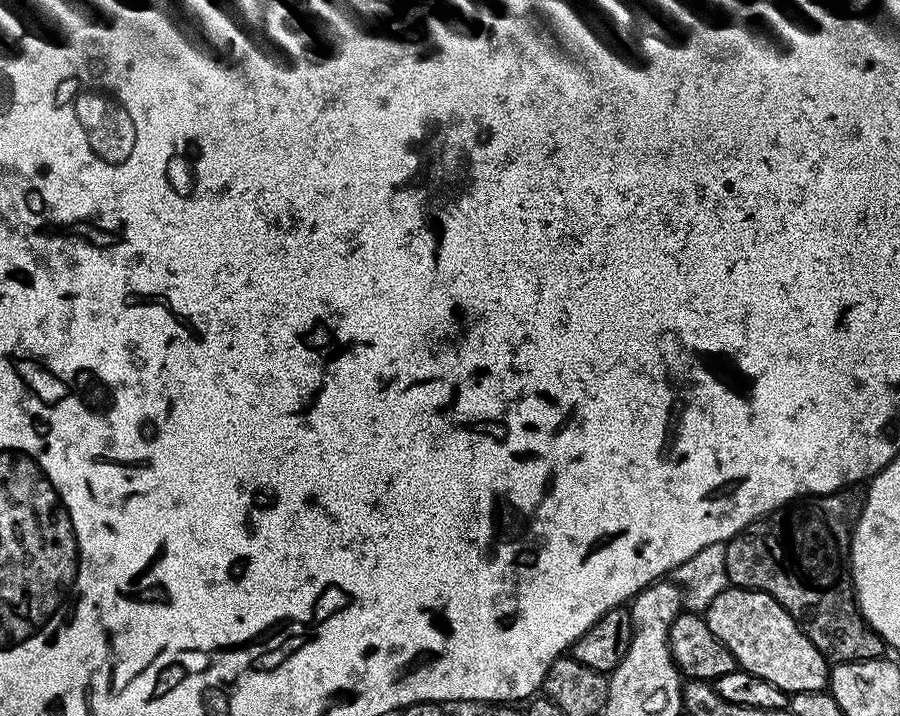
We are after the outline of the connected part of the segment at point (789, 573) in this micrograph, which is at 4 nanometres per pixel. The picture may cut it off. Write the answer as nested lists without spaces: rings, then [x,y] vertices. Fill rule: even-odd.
[[[837,490],[827,495],[816,494],[811,497],[812,504],[793,502],[779,509],[780,540],[778,540],[778,546],[784,552],[784,568],[780,568],[780,564],[776,564],[776,556],[772,556],[773,541],[759,536],[756,530],[745,530],[725,544],[728,551],[726,574],[728,583],[733,588],[749,588],[770,594],[770,598],[777,600],[796,619],[797,626],[806,634],[806,638],[810,638],[810,642],[814,642],[814,646],[829,661],[852,664],[855,660],[869,659],[867,641],[875,641],[877,634],[874,629],[868,627],[868,621],[861,616],[856,602],[850,567],[852,538],[849,525],[846,526],[840,521],[848,519],[848,521],[856,521],[860,516],[862,500],[859,495],[857,497],[847,496],[844,492],[847,491]],[[851,632],[856,635],[856,640],[848,637]]]

